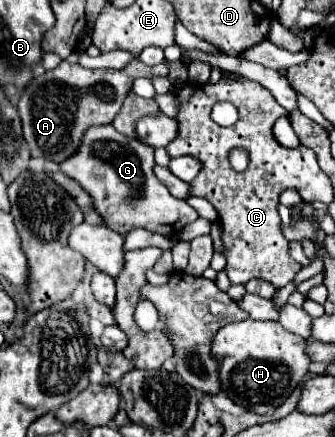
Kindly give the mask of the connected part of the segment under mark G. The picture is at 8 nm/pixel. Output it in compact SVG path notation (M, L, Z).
M91 125L85 129L77 151L59 163L59 171L75 179L91 195L93 207L101 215L103 223L119 235L127 235L129 231L141 227L151 233L175 237L199 215L193 207L175 199L165 189L165 185L153 175L153 165L151 147L121 135L113 125Z

